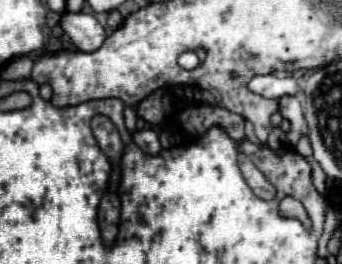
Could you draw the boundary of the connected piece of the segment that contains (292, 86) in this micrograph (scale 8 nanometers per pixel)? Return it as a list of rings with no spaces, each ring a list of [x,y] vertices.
[[[275,74],[267,76],[253,76],[249,82],[249,90],[263,98],[281,98],[281,96],[297,96],[301,92],[295,78],[279,78]]]

